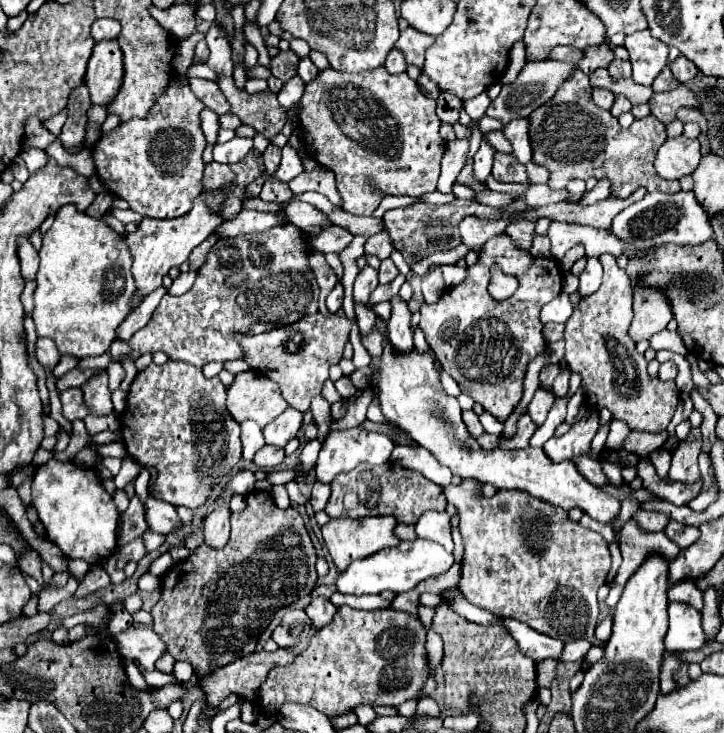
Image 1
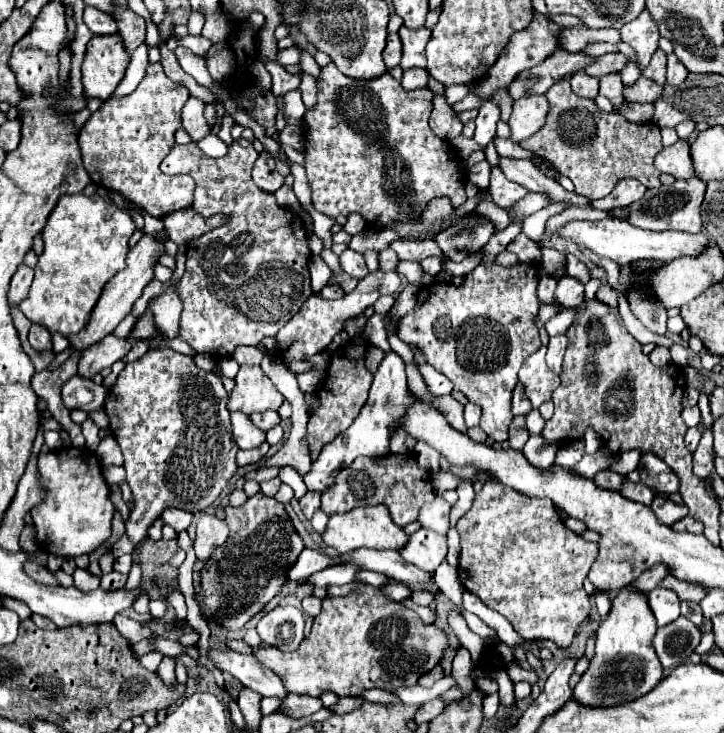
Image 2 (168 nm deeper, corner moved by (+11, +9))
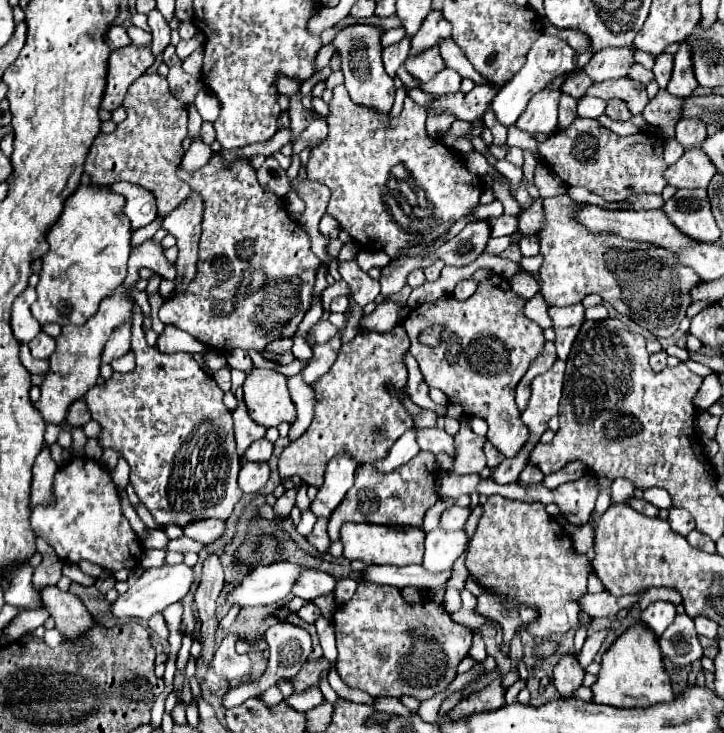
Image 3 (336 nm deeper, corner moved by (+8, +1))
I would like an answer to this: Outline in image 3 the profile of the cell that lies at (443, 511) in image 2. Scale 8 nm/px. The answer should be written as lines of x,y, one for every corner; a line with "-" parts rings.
451,506
447,508
441,518
439,518
439,528
443,530
461,530
469,518
471,510
469,508
459,508
459,506

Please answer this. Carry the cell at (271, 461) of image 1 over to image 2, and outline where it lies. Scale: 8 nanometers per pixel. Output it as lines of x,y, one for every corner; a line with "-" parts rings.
262,444
262,446
258,446
258,448
252,448
252,450
240,450
238,452
238,458
236,458
236,464
238,466
248,466
248,464
258,464
264,456
266,456
266,452
268,452
268,444

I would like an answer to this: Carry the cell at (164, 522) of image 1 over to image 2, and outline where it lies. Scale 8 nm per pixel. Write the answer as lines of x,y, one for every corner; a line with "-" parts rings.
168,508
168,510
164,510
162,520
166,524
170,524
176,532
182,532
182,530
186,530
190,526
192,516
194,516
192,512
184,512
184,510
178,510
178,508

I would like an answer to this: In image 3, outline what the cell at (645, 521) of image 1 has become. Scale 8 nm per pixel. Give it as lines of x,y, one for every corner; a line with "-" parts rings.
671,507
667,522
669,522
669,526
673,528
673,532
677,532
677,534
681,534
681,536
687,536
687,534
695,528
695,521
691,514
682,508

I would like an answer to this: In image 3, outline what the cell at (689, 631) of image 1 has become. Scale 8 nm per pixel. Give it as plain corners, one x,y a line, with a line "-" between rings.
653,602
641,612
643,624
647,624
657,636
663,634
673,624
675,616
677,616
677,610
675,610
675,604
671,602

